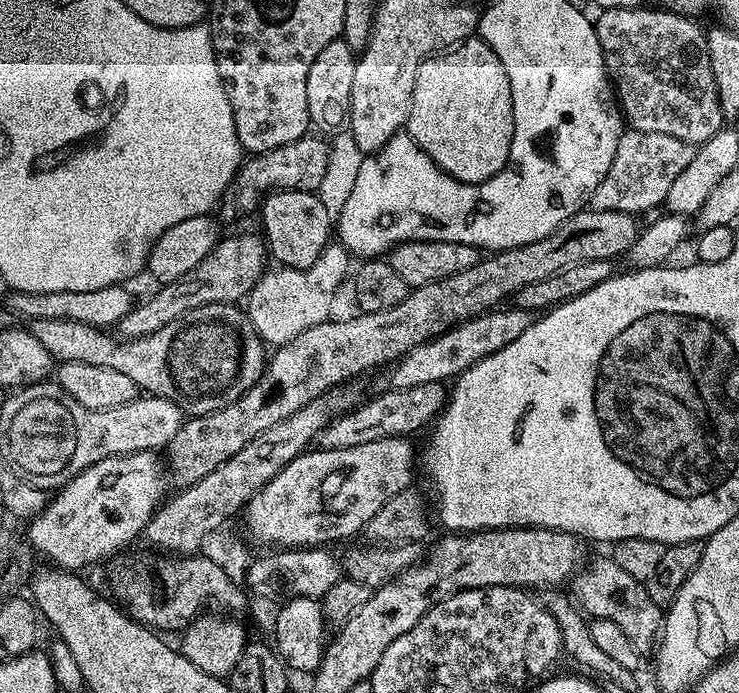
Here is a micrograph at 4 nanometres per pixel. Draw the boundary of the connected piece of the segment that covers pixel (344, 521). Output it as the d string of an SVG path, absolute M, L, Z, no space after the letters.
M395 436L394 438L378 438L378 442L366 442L362 446L350 446L347 450L309 450L301 452L298 458L294 458L294 462L287 464L278 474L274 474L274 478L270 478L270 482L266 482L266 486L262 486L262 490L258 494L254 494L254 498L250 498L246 507L243 509L242 517L246 520L246 526L250 529L251 534L260 544L276 544L272 546L287 546L289 549L303 549L305 546L328 546L331 540L348 540L351 536L360 536L363 533L364 525L370 522L370 518L374 518L374 514L386 505L388 499L400 491L406 491L413 487L412 480L412 443L413 441L407 436Z

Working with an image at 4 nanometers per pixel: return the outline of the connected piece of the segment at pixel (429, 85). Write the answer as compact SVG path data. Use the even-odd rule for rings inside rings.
M471 36L461 41L454 48L447 49L442 53L437 53L424 60L415 78L414 94L411 96L410 110L408 111L408 118L404 128L408 136L414 138L415 144L440 169L450 174L456 180L462 181L464 184L481 184L492 178L494 174L500 172L508 163L510 146L513 142L513 132L516 129L516 116L513 114L512 84L509 81L509 75L506 74L506 68L502 66L501 59L494 54L494 50L490 49L490 46L478 36Z

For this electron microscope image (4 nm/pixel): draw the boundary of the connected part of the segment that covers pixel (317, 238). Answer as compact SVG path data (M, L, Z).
M282 191L269 193L261 201L260 214L262 214L262 231L269 255L277 259L276 262L283 267L292 269L308 269L321 256L322 250L331 241L334 232L334 218L325 202L317 193L306 191Z

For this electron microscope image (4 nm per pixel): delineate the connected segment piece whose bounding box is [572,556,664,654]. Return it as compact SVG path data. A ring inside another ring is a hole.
M611 557L598 559L591 568L585 567L573 579L572 587L575 599L581 609L593 619L608 620L617 623L629 631L632 641L638 644L641 653L653 651L660 627L663 624L663 609L650 598L648 587L643 581L630 577L626 570L621 570Z

